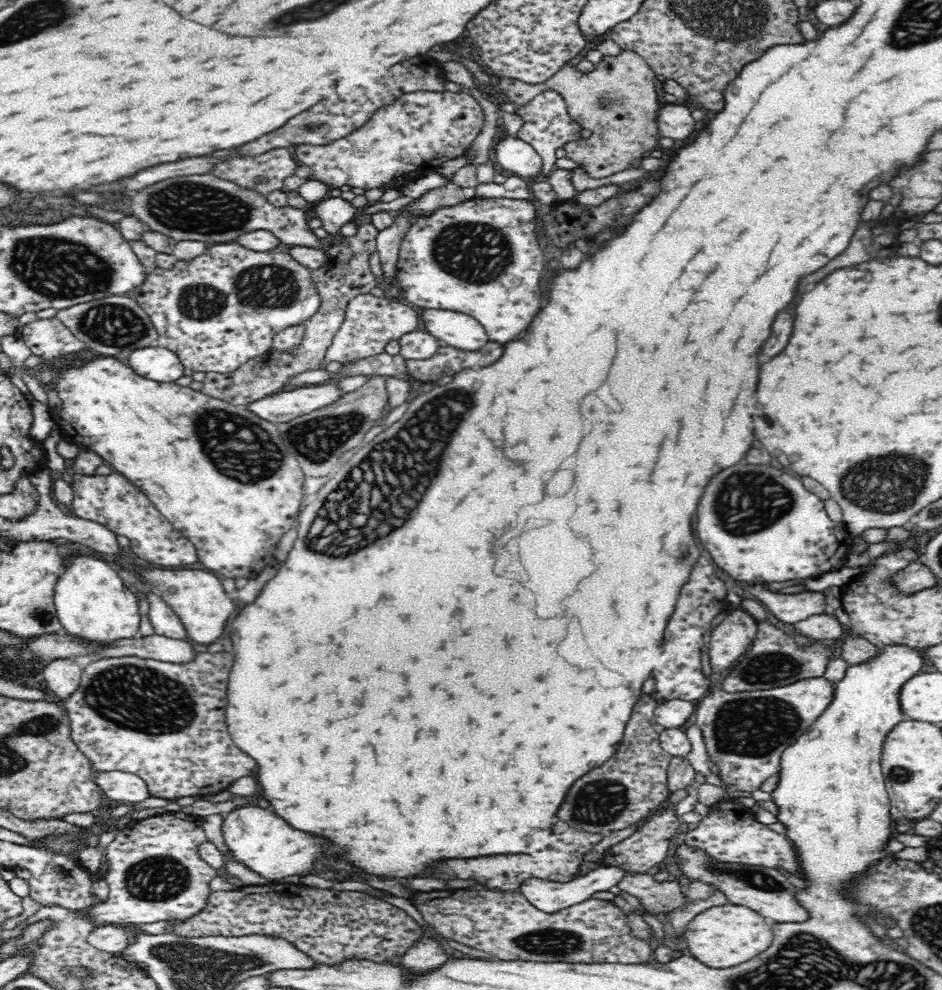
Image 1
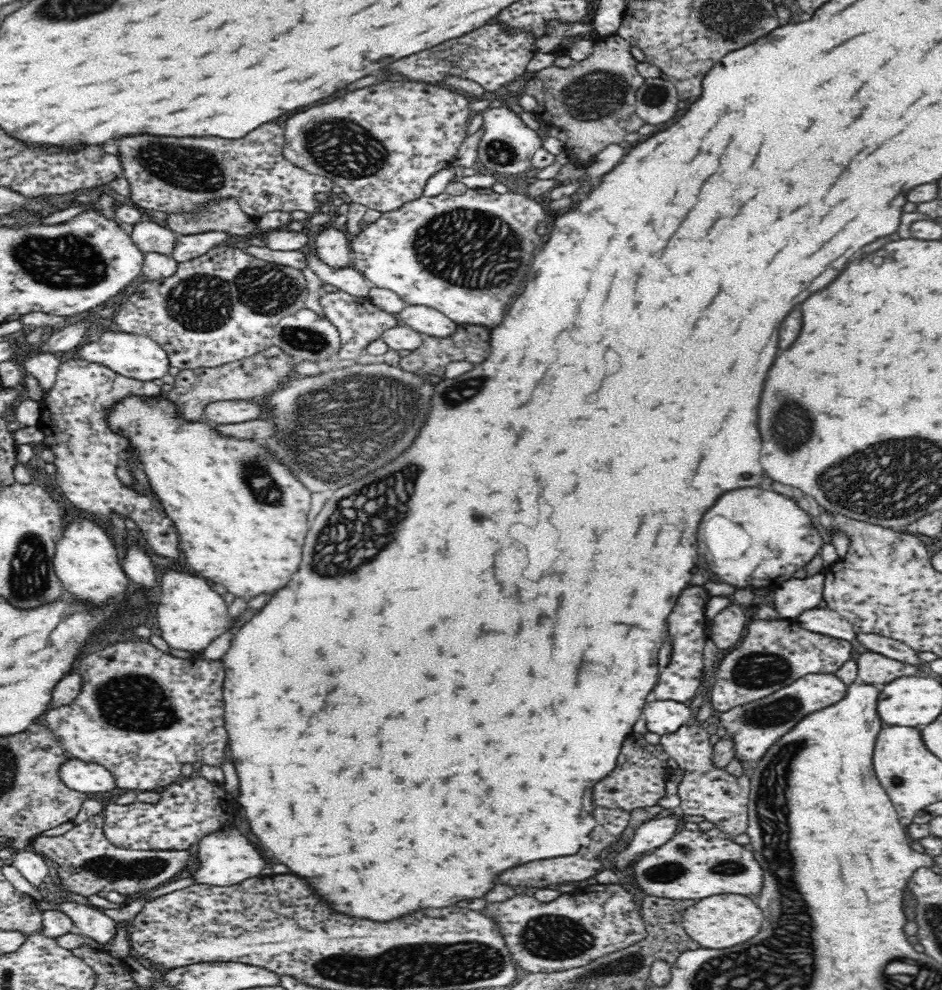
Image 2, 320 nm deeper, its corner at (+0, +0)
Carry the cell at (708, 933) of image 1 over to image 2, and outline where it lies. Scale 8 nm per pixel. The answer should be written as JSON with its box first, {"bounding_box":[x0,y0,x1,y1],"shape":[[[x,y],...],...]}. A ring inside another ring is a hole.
{"bounding_box":[680,894,764,949],"shape":[[[714,894],[689,905],[680,925],[701,948],[726,949],[734,944],[746,942],[758,934],[764,922],[764,912],[743,894]]]}

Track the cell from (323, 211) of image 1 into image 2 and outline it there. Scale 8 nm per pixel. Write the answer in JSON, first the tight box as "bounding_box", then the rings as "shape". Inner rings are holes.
{"bounding_box":[314,224,352,269],"shape":[[[331,224],[325,226],[316,236],[314,248],[318,259],[332,269],[352,266],[349,240],[344,232],[334,229]]]}

